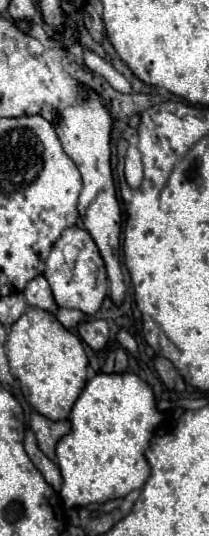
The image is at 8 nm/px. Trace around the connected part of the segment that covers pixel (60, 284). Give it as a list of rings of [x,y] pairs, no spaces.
[[[78,227],[64,231],[64,235],[50,251],[46,263],[46,281],[52,289],[52,297],[58,307],[72,307],[86,315],[96,315],[100,311],[108,293],[108,277],[104,259],[88,231]]]

